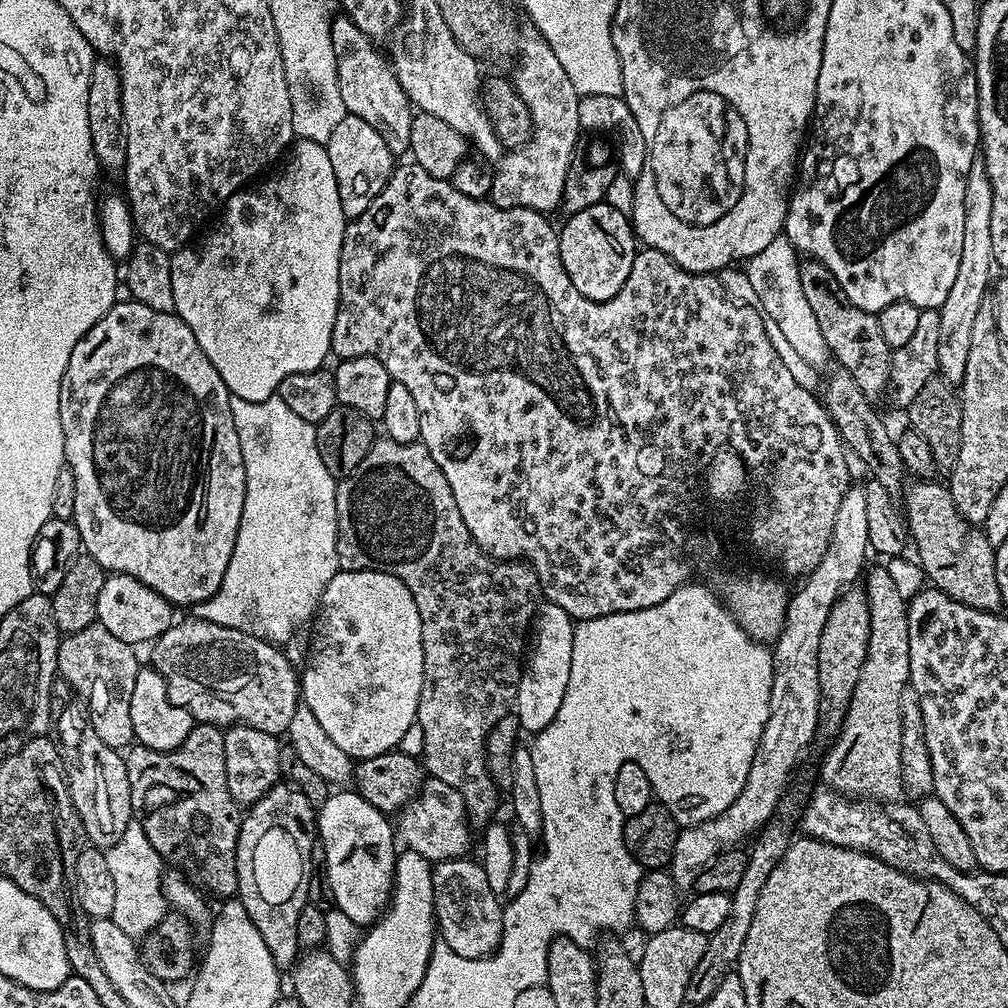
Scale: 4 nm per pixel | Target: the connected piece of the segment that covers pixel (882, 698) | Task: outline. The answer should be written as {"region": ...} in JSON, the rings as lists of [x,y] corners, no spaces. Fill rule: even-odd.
{"region":[[[869,567],[866,572],[866,580],[868,576],[868,584],[866,583],[866,591],[868,593],[868,608],[870,609],[870,638],[868,639],[868,649],[866,650],[866,662],[862,666],[862,674],[858,674],[857,686],[854,687],[853,696],[850,698],[848,712],[845,714],[844,724],[841,726],[834,742],[836,745],[828,752],[828,757],[824,760],[824,781],[827,787],[834,792],[840,792],[842,795],[863,800],[865,802],[879,802],[881,804],[897,803],[905,795],[904,779],[902,778],[902,762],[904,755],[902,754],[902,708],[899,706],[901,701],[901,693],[904,687],[909,685],[908,675],[910,674],[910,626],[908,625],[908,600],[906,596],[900,593],[900,588],[896,585],[896,580],[884,568]]]}

